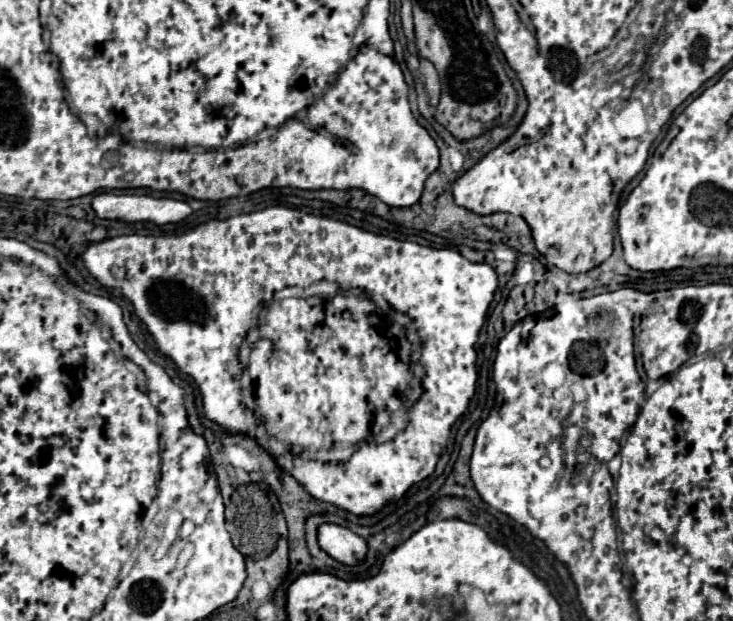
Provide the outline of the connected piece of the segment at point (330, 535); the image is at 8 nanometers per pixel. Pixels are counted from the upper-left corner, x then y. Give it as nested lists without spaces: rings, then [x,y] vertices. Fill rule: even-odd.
[[[322,523],[318,527],[318,543],[330,557],[346,565],[362,563],[368,551],[366,541],[360,535],[334,523]]]

